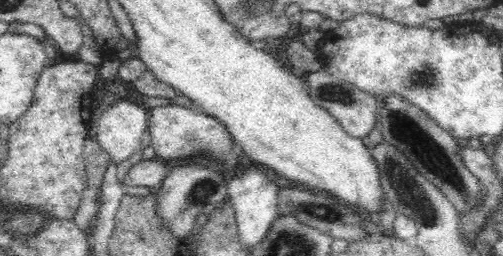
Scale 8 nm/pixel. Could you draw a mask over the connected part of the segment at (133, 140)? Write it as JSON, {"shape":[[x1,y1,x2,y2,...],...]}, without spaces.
{"shape":[[124,99,116,102,105,111,104,115,100,116,96,136,98,142,110,155,111,162,122,164,124,160,128,160,130,156,134,156,142,148,142,140,144,140,146,130,148,130,148,110]]}

